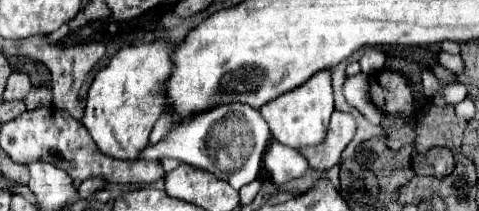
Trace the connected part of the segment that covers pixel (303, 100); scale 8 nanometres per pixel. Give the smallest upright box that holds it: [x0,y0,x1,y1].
[260,70,334,150]

